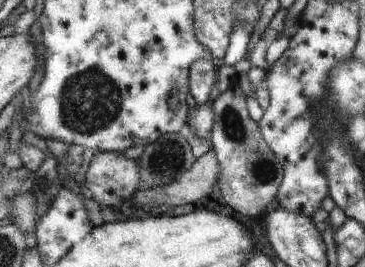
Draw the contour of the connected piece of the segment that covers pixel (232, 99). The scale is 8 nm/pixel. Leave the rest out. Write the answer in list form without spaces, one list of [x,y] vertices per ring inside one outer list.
[[[237,82],[224,93],[214,94],[214,127],[212,149],[219,160],[219,190],[223,200],[241,215],[257,216],[275,204],[284,170],[261,134],[258,122],[247,111],[245,94]]]

